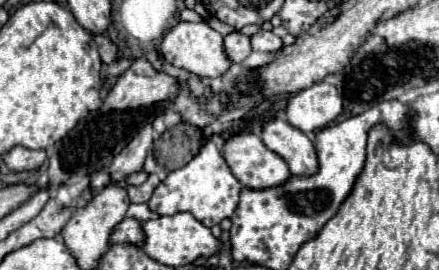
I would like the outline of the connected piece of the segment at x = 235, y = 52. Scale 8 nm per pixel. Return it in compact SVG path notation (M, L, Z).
M229 33L225 37L223 49L231 63L241 63L251 53L251 43L249 43L249 37L245 37L241 33Z

